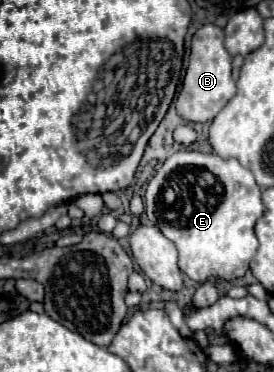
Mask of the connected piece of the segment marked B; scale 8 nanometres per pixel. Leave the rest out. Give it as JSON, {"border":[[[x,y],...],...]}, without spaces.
{"border":[[[215,24],[201,26],[191,38],[191,54],[187,74],[177,96],[177,114],[185,122],[209,122],[235,96],[235,82],[231,78],[231,54],[223,46],[223,30]]]}

